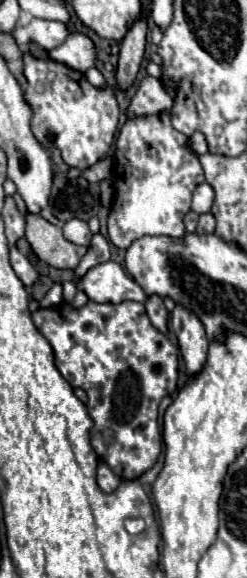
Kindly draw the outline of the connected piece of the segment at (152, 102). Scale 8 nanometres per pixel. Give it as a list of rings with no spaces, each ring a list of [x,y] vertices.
[[[145,76],[131,98],[131,104],[127,108],[127,118],[133,116],[147,116],[157,112],[169,112],[173,106],[173,96],[163,90],[161,82],[153,76]]]

